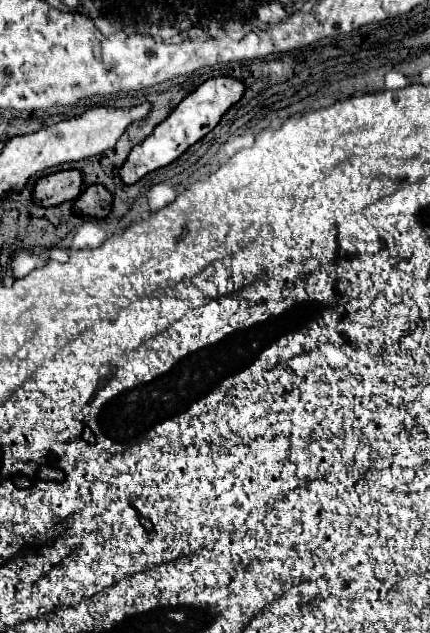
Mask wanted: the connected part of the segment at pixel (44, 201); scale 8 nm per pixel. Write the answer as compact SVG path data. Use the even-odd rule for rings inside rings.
M75 169L41 177L33 187L33 203L39 207L55 207L63 201L77 199L77 195L81 193L81 185L83 175Z

